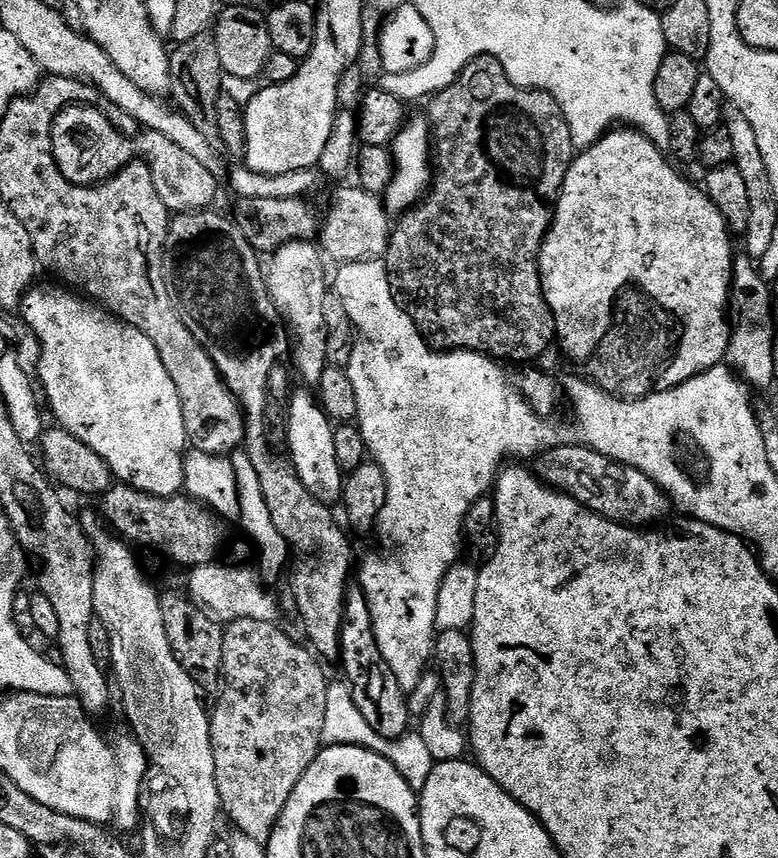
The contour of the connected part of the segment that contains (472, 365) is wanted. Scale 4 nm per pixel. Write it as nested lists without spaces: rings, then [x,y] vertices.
[[[359,260],[358,262],[354,262],[353,264],[340,264],[337,269],[338,270],[336,272],[336,280],[334,276],[335,299],[337,296],[337,298],[340,299],[342,303],[344,303],[344,312],[346,315],[348,315],[349,322],[352,323],[358,331],[360,331],[360,341],[358,341],[357,344],[353,346],[352,357],[349,358],[348,364],[346,363],[347,376],[350,382],[353,384],[354,394],[357,395],[357,414],[355,419],[358,421],[358,427],[360,429],[360,432],[364,436],[365,449],[367,449],[367,451],[370,453],[371,459],[375,461],[375,463],[380,465],[380,469],[382,469],[382,471],[386,474],[386,478],[388,479],[386,502],[382,506],[382,510],[380,511],[379,516],[376,517],[376,522],[374,525],[374,531],[376,531],[377,534],[380,535],[380,540],[382,543],[384,543],[384,545],[382,545],[381,548],[373,554],[373,556],[366,557],[365,560],[361,562],[361,564],[359,561],[358,572],[360,568],[360,577],[358,577],[358,583],[360,587],[363,588],[365,598],[367,599],[367,605],[369,607],[369,612],[371,613],[371,621],[373,623],[373,632],[375,634],[376,642],[381,648],[382,656],[384,656],[384,660],[386,660],[388,666],[390,666],[392,672],[394,672],[394,676],[396,676],[396,680],[398,680],[398,684],[401,686],[403,691],[406,694],[412,694],[412,691],[414,691],[419,686],[424,674],[424,670],[426,668],[426,662],[427,660],[431,659],[432,651],[435,649],[435,637],[438,630],[435,624],[435,620],[439,587],[442,586],[443,579],[446,578],[447,572],[450,571],[452,566],[461,559],[460,540],[462,544],[462,537],[464,536],[464,519],[466,518],[466,514],[470,510],[470,506],[474,506],[474,502],[478,502],[479,500],[481,500],[483,495],[482,490],[486,488],[491,489],[493,485],[495,485],[497,475],[501,471],[502,465],[505,463],[505,461],[503,462],[503,460],[506,459],[507,456],[517,456],[517,458],[520,459],[517,461],[524,462],[524,459],[526,459],[527,456],[529,456],[529,458],[535,458],[539,456],[540,453],[547,452],[549,448],[557,448],[557,446],[560,445],[560,443],[562,442],[562,436],[560,436],[559,430],[556,429],[554,425],[548,424],[552,422],[549,422],[547,419],[545,419],[545,417],[537,415],[535,412],[533,412],[531,404],[529,404],[528,401],[524,399],[523,395],[521,395],[521,393],[517,391],[517,389],[513,387],[513,385],[513,389],[510,385],[508,385],[508,380],[506,377],[503,376],[502,373],[500,373],[499,368],[496,366],[497,361],[495,359],[489,358],[483,352],[446,352],[443,350],[433,350],[431,347],[429,347],[429,345],[425,341],[423,332],[421,332],[420,329],[417,328],[416,324],[412,321],[411,316],[409,316],[408,313],[405,312],[404,305],[401,304],[400,301],[396,299],[396,296],[392,293],[392,287],[390,286],[390,282],[388,281],[387,267],[385,267],[385,265],[381,263],[380,260]]]

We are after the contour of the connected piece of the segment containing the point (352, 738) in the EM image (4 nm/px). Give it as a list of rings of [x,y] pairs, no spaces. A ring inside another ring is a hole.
[[[329,683],[326,694],[326,718],[324,719],[324,735],[322,737],[325,745],[334,744],[356,744],[359,748],[369,748],[379,756],[385,756],[398,771],[403,774],[408,785],[414,790],[423,788],[434,767],[434,761],[427,750],[426,744],[419,734],[408,734],[401,739],[387,740],[382,735],[374,732],[374,727],[366,722],[366,718],[355,705],[354,698],[347,683]]]

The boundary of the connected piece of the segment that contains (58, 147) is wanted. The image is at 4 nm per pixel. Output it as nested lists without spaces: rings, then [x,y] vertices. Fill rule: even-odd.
[[[77,104],[63,108],[56,116],[51,130],[53,156],[59,172],[74,185],[93,187],[113,179],[127,168],[136,156],[135,145],[110,122],[98,107]]]

